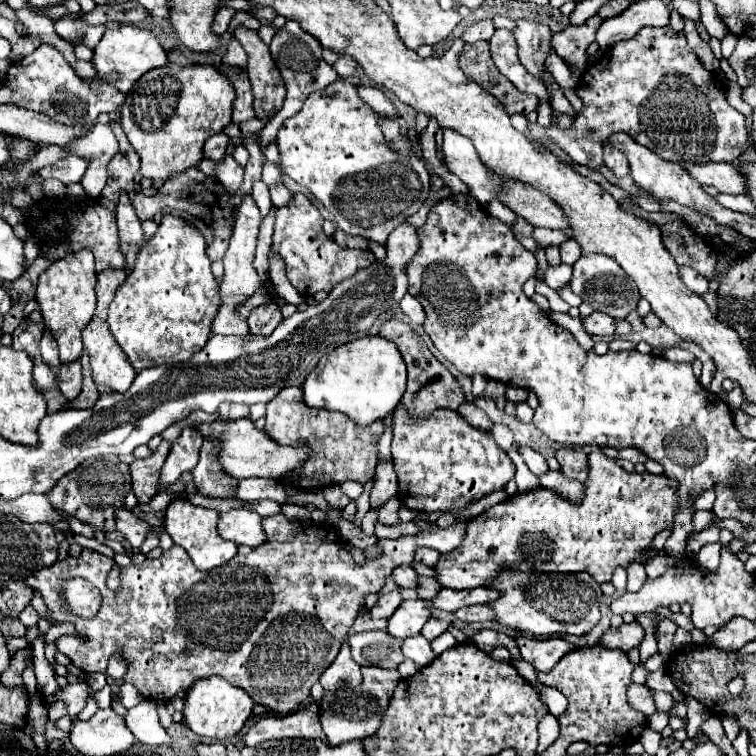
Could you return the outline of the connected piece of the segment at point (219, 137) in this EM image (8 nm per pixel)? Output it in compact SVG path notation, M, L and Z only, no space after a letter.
M214 134L206 146L204 146L204 154L206 158L212 158L212 160L220 160L226 152L226 146L230 144L230 138L226 134Z

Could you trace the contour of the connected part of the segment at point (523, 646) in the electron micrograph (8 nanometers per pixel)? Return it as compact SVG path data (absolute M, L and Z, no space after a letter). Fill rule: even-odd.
M520 634L514 640L520 648L522 658L530 662L536 670L542 670L542 672L550 672L558 664L558 660L574 648L574 644L564 638L536 640L536 638L528 638Z

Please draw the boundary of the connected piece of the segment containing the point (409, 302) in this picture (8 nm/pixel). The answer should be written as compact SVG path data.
M406 294L406 296L402 298L402 302L400 302L400 308L402 308L402 312L404 312L414 324L424 324L424 310L422 310L420 302L418 302L414 296Z

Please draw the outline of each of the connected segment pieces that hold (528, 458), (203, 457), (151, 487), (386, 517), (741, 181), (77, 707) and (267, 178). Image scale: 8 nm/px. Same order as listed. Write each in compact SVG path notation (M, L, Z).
M518 448L518 452L520 452L520 456L524 458L524 462L528 464L528 468L530 468L536 476L548 472L546 460L544 460L536 450L530 450L530 448Z
M204 440L200 448L200 460L192 470L194 486L202 496L208 498L236 498L238 480L222 472L222 466L218 464L218 452L220 442Z
M162 440L160 446L152 452L152 456L144 460L134 460L130 464L130 474L132 474L132 490L138 498L140 504L150 502L152 496L158 492L160 484L160 468L170 452L170 442Z
M390 498L384 506L380 506L380 516L378 520L384 524L384 526L396 526L400 522L398 518L398 508L400 508L400 502L394 498Z
M704 162L704 164L690 164L686 172L700 184L710 184L726 194L748 194L746 178L726 162Z
M80 682L80 684L68 684L64 690L60 690L60 692L56 692L54 696L46 696L44 698L44 704L52 704L56 698L62 698L66 704L68 704L68 708L70 708L70 716L72 718L76 718L82 710L84 710L84 706L86 706L86 698L90 696L90 690L88 690L88 684L86 682Z
M266 158L263 160L263 169L262 169L262 181L266 182L268 186L272 184L280 184L280 172L278 172L278 166L275 163L271 163Z

